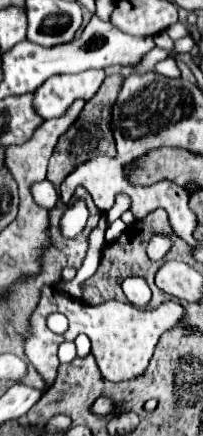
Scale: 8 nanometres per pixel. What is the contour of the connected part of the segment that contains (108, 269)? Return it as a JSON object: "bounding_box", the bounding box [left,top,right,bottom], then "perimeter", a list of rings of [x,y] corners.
{"bounding_box":[81,221,171,307],"perimeter":[[[135,221],[133,225],[129,225],[129,229],[111,245],[105,247],[103,257],[101,257],[101,265],[97,269],[97,273],[93,277],[89,277],[87,281],[81,283],[81,291],[83,291],[83,301],[87,305],[101,305],[107,299],[125,299],[123,291],[121,291],[121,281],[129,275],[145,275],[153,297],[149,301],[149,307],[159,307],[161,303],[169,301],[167,293],[159,293],[159,287],[155,287],[155,273],[159,269],[159,261],[151,261],[145,253],[147,243],[153,235],[157,235],[157,229],[161,229],[161,235],[165,235],[167,231],[171,231],[169,223],[157,223],[157,225],[141,225],[141,221]]]}

